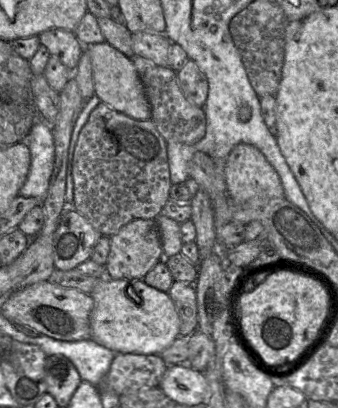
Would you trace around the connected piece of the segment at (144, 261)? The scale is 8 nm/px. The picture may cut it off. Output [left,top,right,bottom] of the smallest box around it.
[106,219,166,280]

